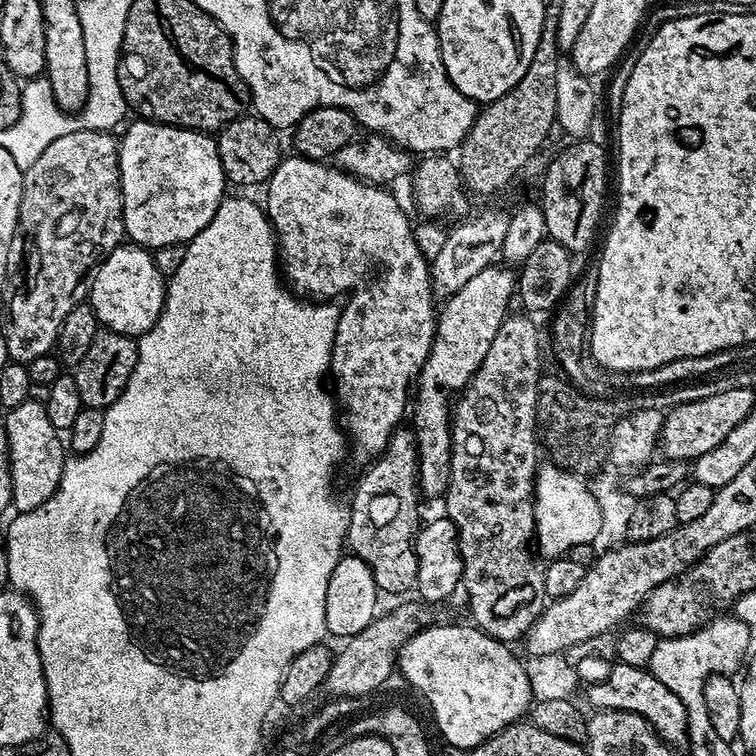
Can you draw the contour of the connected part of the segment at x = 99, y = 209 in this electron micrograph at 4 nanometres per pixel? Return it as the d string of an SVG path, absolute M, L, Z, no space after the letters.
M78 130L74 134L62 134L23 173L18 224L28 235L26 271L30 274L30 290L28 300L20 302L14 312L16 322L10 338L3 340L9 361L27 365L55 349L66 314L81 303L80 287L83 284L85 287L93 269L125 243L126 233L120 189L120 146L112 132Z

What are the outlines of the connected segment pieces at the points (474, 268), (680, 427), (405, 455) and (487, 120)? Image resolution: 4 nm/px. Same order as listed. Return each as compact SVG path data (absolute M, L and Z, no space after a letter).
M507 211L484 212L457 228L452 226L447 229L448 237L443 243L443 249L430 260L432 290L437 297L447 298L454 295L458 290L462 290L462 286L466 286L466 282L470 282L470 278L474 278L474 274L486 270L501 259L508 217Z
M731 388L715 392L705 400L692 400L688 404L679 404L665 415L664 428L660 432L659 451L670 460L686 460L695 462L706 450L714 450L718 442L722 442L750 414L754 407L753 389Z
M400 426L388 439L384 451L367 465L356 484L356 493L352 496L348 514L347 547L351 555L362 558L374 574L374 582L381 593L399 597L402 592L412 592L418 578L416 561L416 533L422 527L418 497L418 473L416 471L416 438L407 427Z
M545 32L518 85L477 113L474 126L458 150L461 181L471 193L482 196L496 193L539 155L540 148L556 126L557 77L561 63L562 53L557 46L556 34Z

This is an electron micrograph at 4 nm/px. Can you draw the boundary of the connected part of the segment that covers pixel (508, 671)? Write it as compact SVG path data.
M471 623L436 624L425 626L415 632L404 644L398 657L399 675L404 675L432 707L432 716L440 727L444 740L454 747L471 750L483 744L488 737L515 724L520 716L529 711L534 703L530 678L527 677L525 661L519 660L511 652L509 645L502 640L488 636L481 628Z

